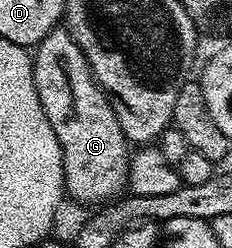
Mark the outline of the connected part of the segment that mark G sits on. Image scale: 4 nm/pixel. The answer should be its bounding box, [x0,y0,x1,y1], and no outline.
[32,27,131,207]

